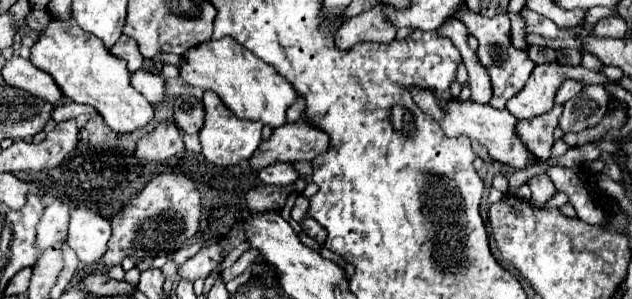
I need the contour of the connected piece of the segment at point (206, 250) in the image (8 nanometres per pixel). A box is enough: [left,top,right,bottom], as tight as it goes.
[178,244,224,280]

